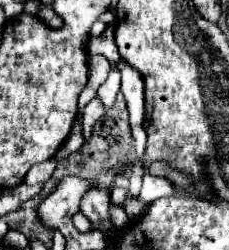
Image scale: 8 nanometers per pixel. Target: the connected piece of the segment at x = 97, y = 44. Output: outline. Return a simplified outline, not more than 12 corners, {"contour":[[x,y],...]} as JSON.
{"contour":[[117,20],[105,26],[99,38],[91,37],[88,55],[103,54],[111,64],[121,56],[113,32]]}

